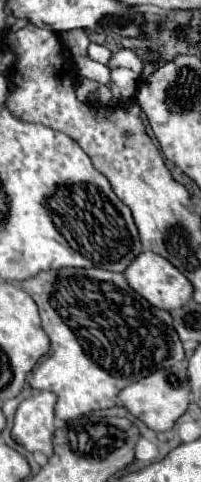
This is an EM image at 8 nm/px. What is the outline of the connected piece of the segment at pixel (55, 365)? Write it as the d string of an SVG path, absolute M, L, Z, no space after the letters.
M61 268L41 272L33 280L25 280L21 286L39 306L43 328L51 338L51 354L35 366L27 382L35 390L51 390L57 394L59 400L55 406L55 416L61 420L75 420L93 410L111 408L115 406L113 398L127 384L139 382L143 376L149 376L155 370L171 368L185 358L171 314L151 306L127 284L123 274L101 268Z

